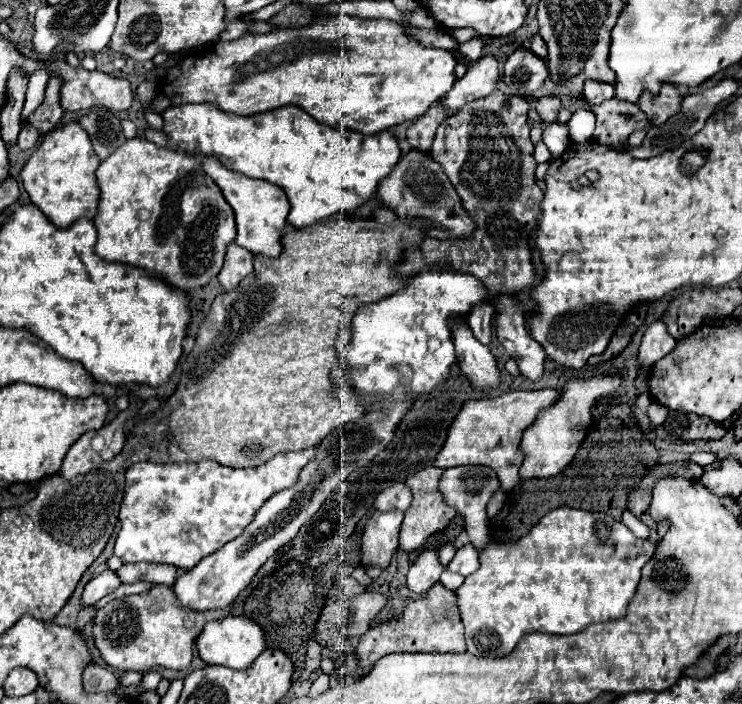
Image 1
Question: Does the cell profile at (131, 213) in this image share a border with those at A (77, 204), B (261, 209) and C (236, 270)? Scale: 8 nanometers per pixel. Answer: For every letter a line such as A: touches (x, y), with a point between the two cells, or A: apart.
A: touches (99, 189)
B: touches (223, 196)
C: touches (224, 258)

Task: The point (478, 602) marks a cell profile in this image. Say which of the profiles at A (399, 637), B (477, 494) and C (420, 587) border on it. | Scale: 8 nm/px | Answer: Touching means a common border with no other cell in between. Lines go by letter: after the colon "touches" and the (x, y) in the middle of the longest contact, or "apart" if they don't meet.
A: touches (461, 621)
B: touches (485, 545)
C: apart

